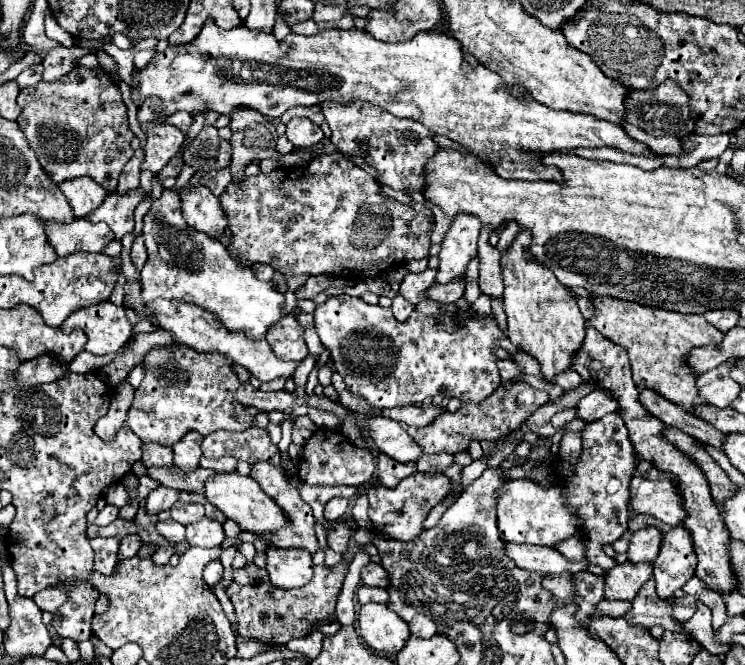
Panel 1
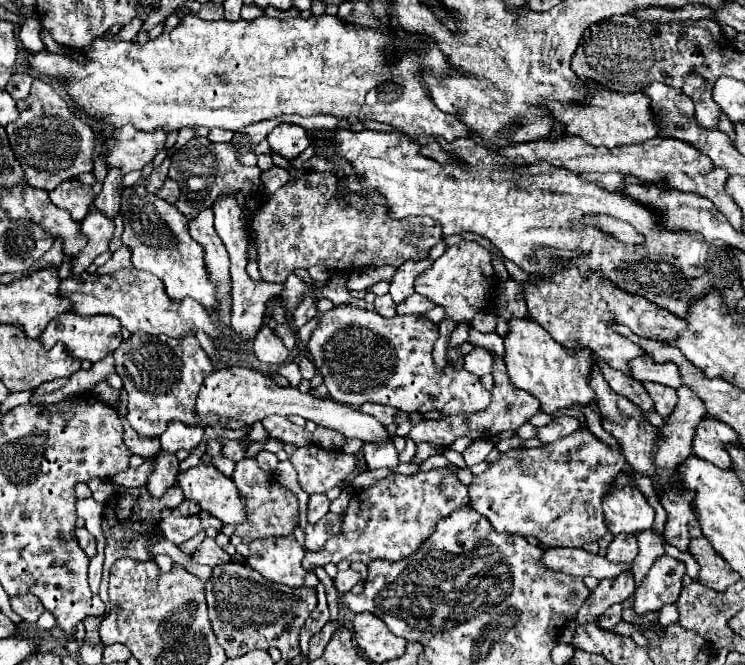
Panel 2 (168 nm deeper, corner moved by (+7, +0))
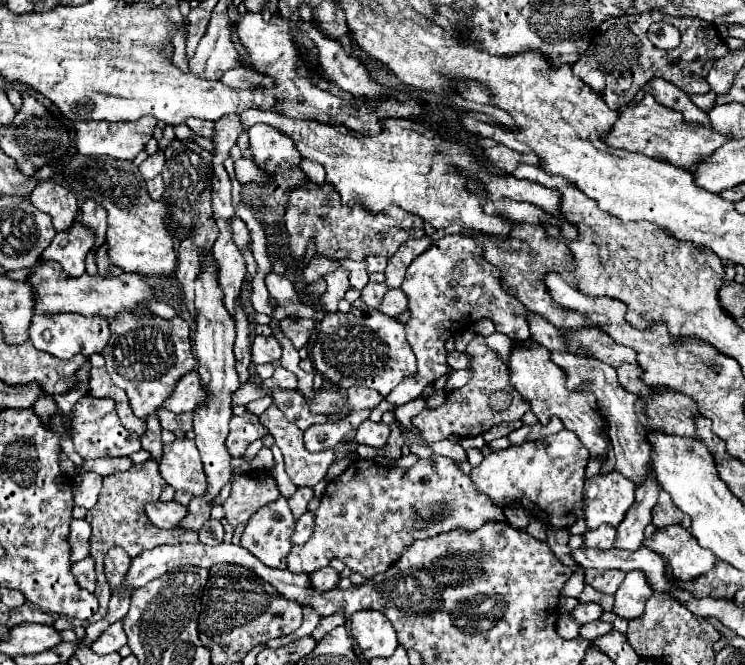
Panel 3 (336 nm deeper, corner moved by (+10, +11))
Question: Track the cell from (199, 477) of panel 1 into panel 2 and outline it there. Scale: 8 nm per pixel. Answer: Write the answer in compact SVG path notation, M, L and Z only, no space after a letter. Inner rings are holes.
M147 460L139 468L127 468L125 472L119 472L117 476L111 478L111 484L115 486L125 486L125 488L141 488L147 484L147 476L151 474L153 464Z

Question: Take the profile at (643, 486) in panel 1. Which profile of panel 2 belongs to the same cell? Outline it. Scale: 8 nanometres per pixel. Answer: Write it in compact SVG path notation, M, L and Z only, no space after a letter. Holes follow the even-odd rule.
M619 474L617 480L611 482L609 492L605 492L603 512L607 528L615 536L621 532L637 534L649 530L655 518L647 498L635 490L633 482L625 474Z

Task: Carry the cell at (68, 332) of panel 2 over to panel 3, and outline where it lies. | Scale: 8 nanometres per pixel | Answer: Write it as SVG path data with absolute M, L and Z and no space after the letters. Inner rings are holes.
M58 313L58 315L34 315L34 321L30 325L30 341L36 349L52 353L60 359L70 359L76 353L82 353L84 357L90 357L94 353L100 353L106 347L106 341L110 341L110 325L104 317L98 315L78 315L78 313Z

